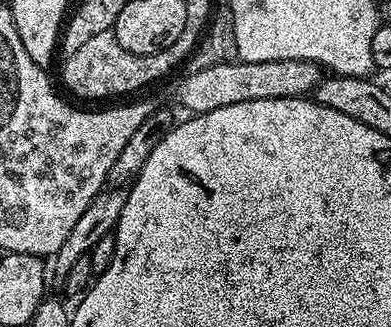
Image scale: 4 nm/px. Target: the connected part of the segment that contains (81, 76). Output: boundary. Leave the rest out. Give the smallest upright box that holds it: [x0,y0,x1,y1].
[64,31,169,101]

